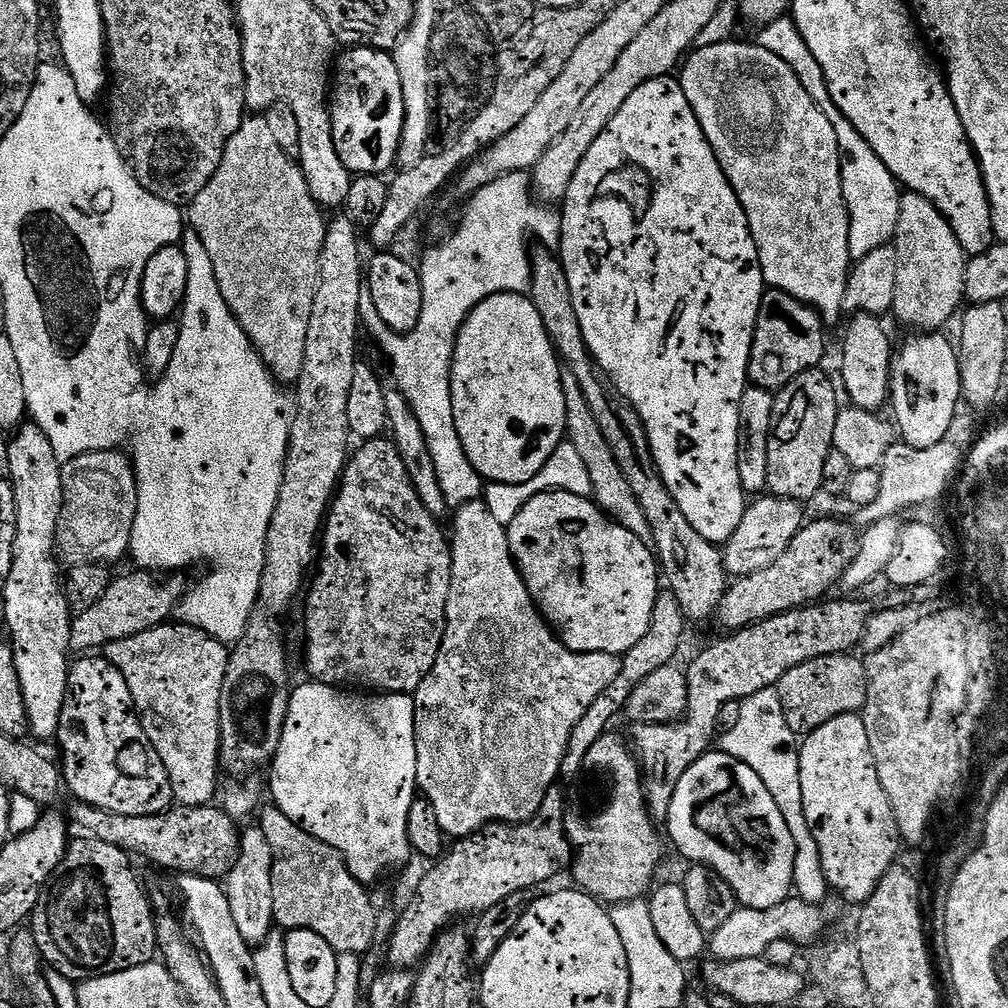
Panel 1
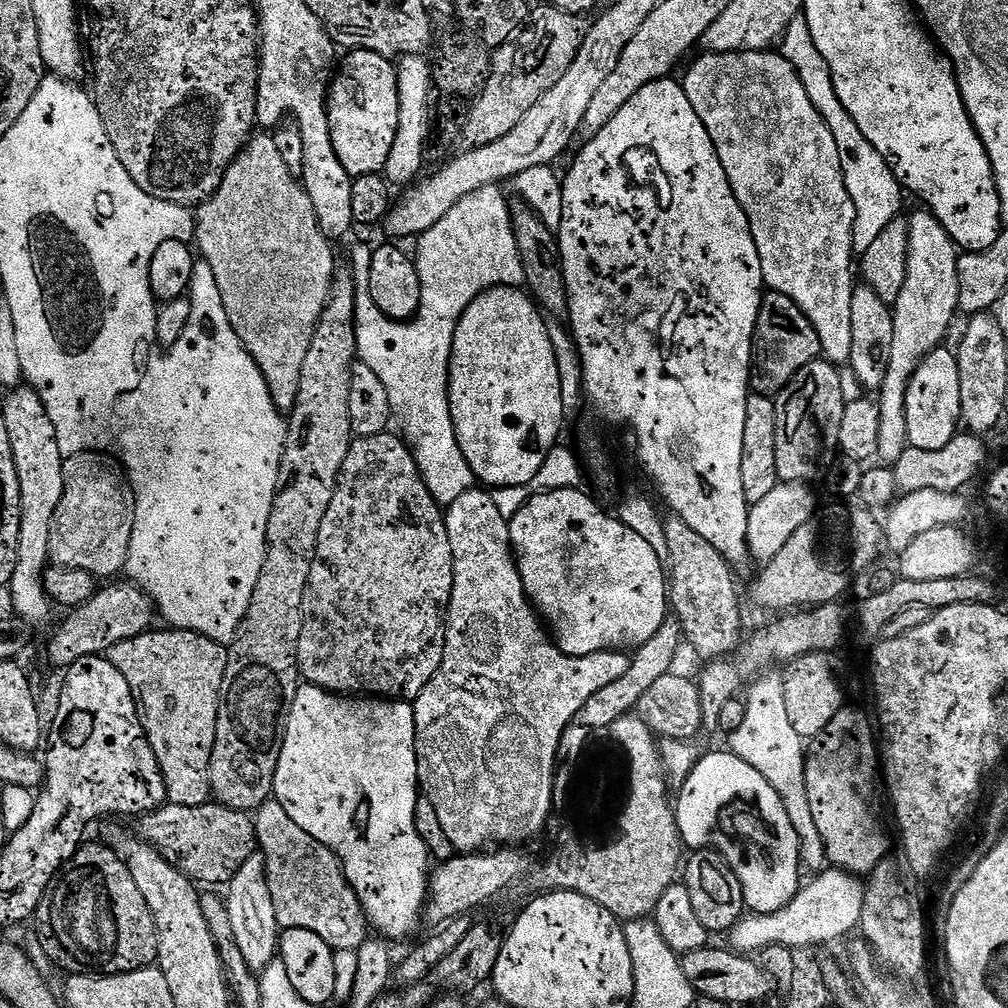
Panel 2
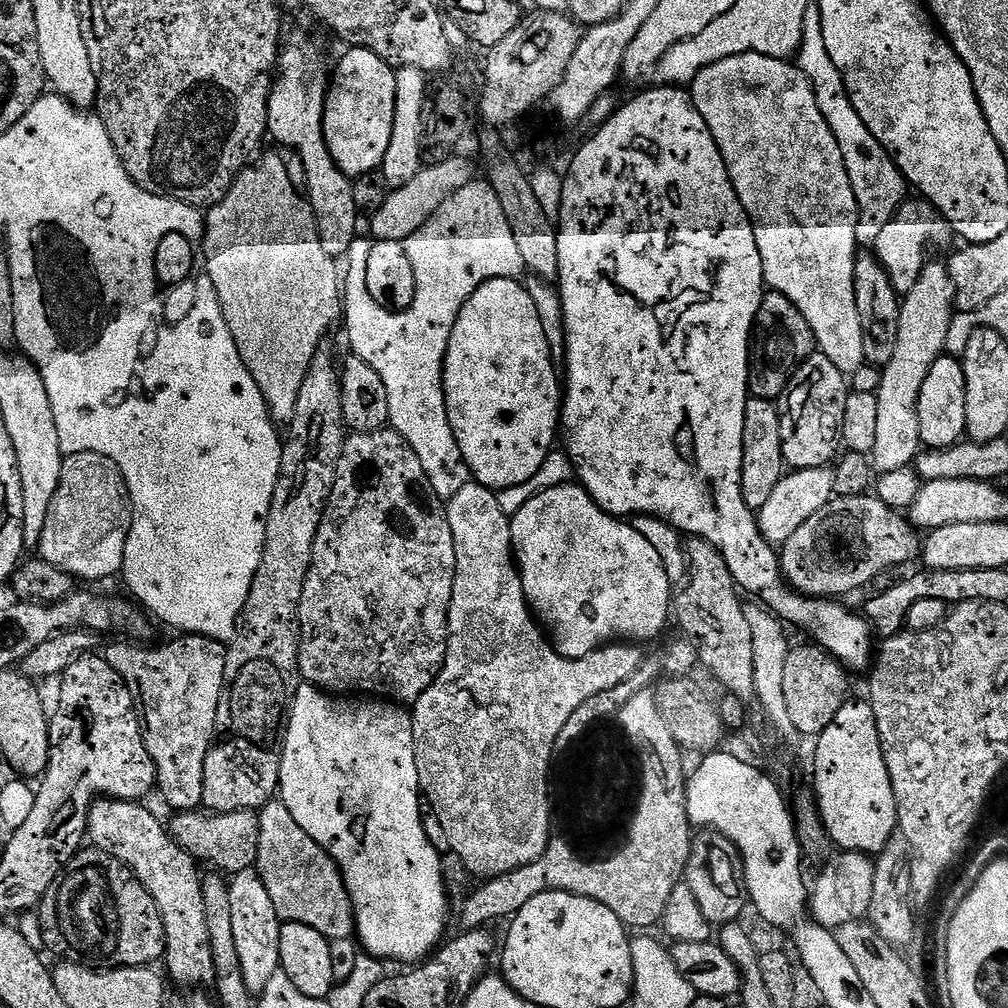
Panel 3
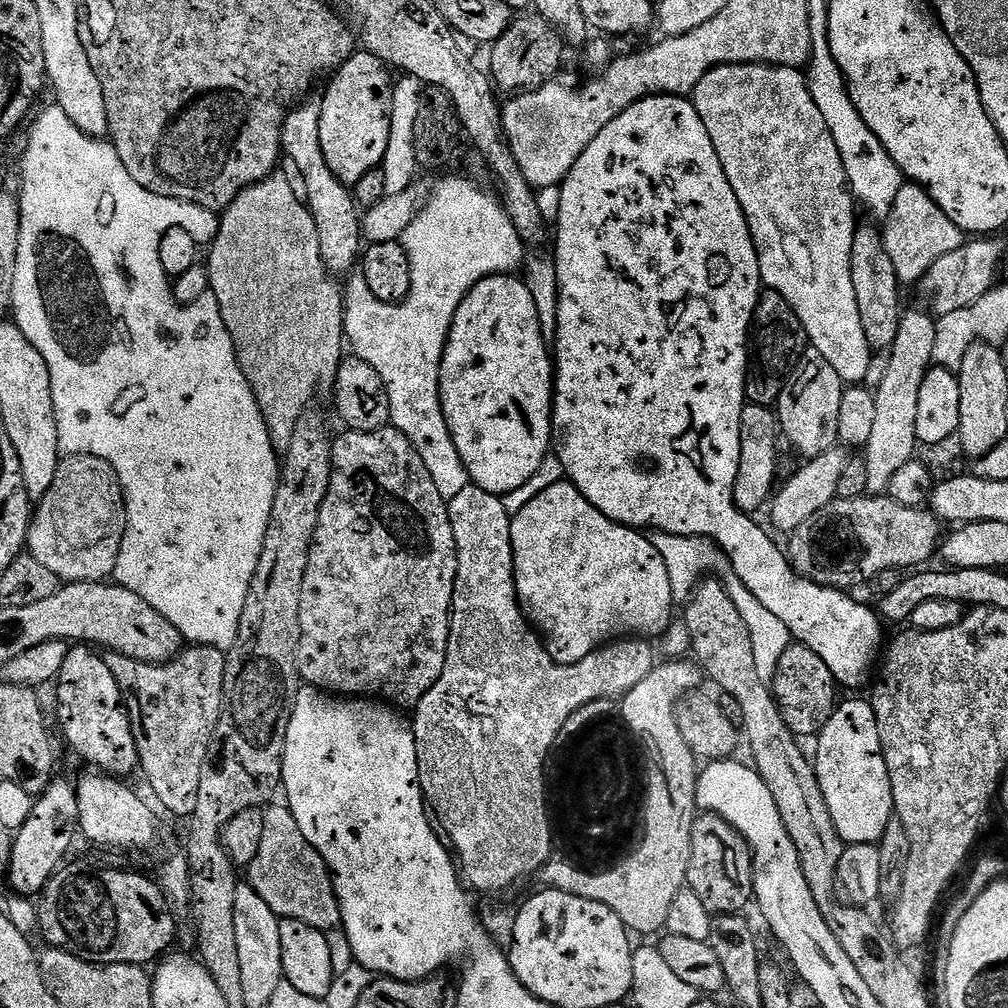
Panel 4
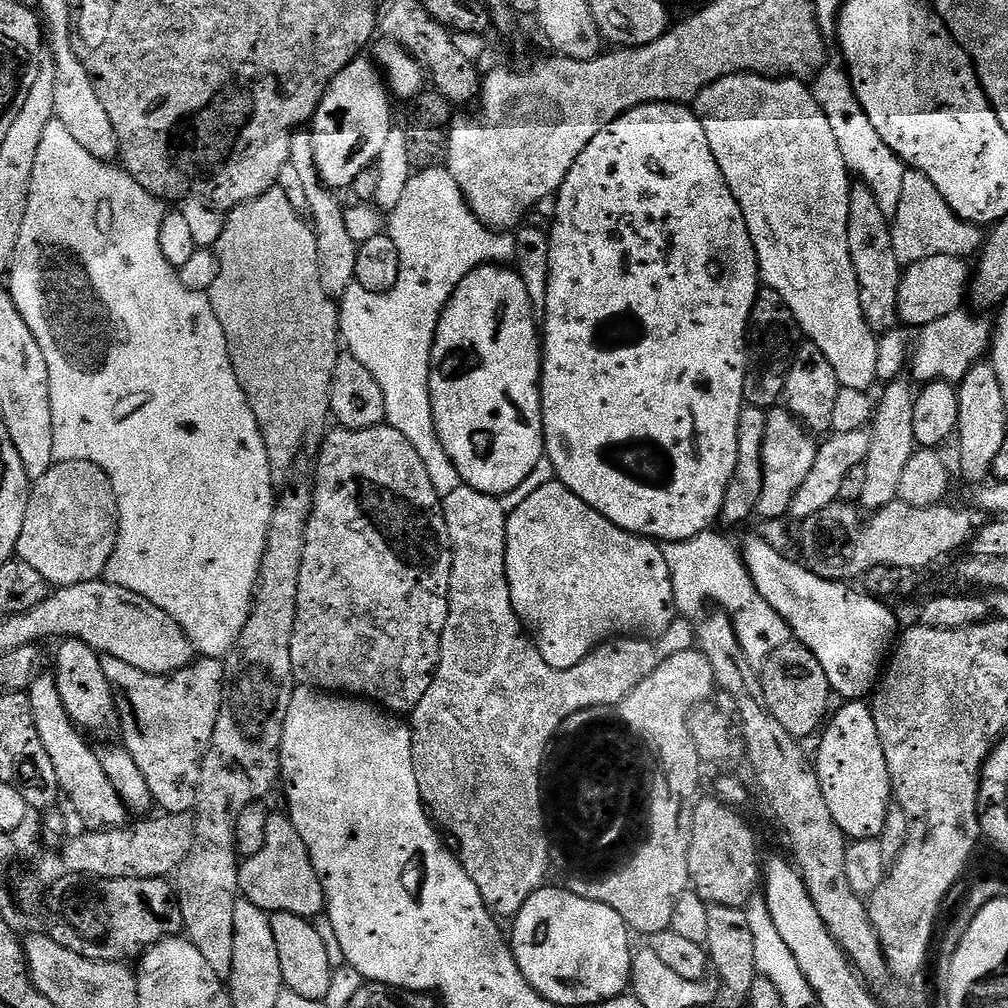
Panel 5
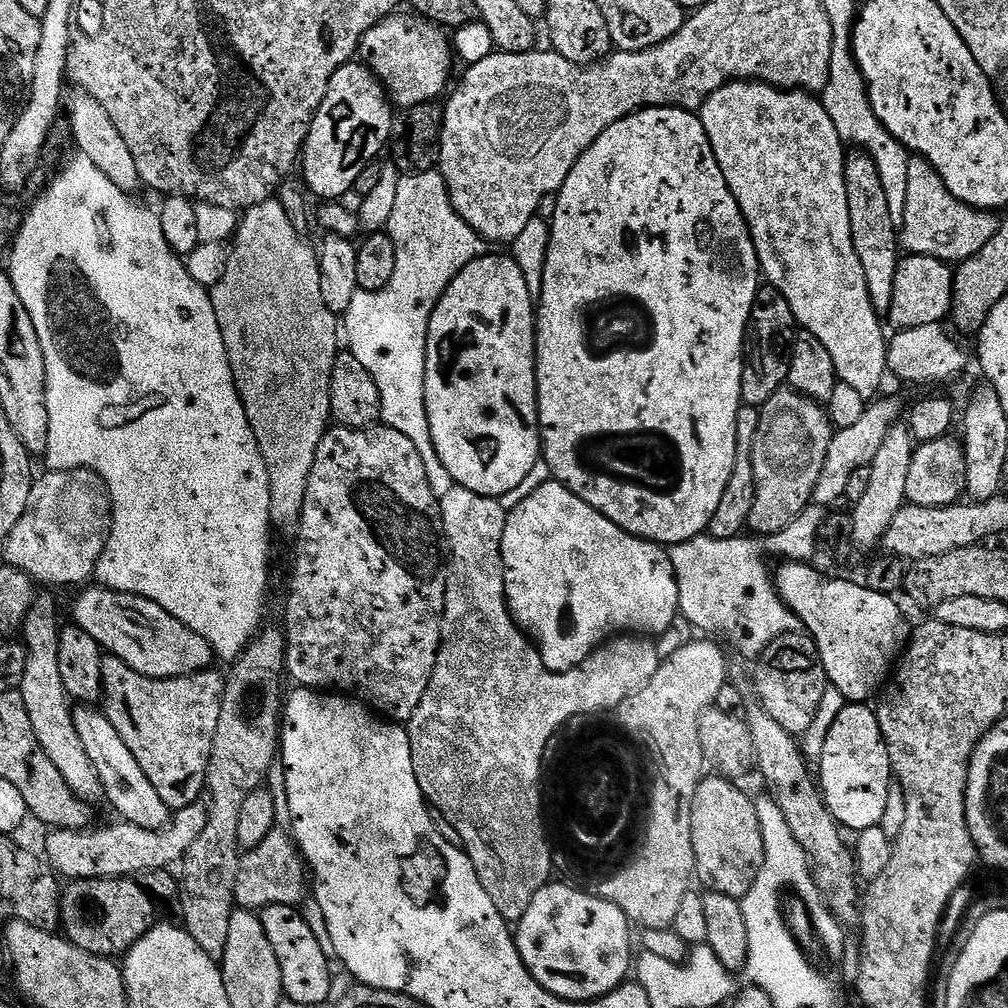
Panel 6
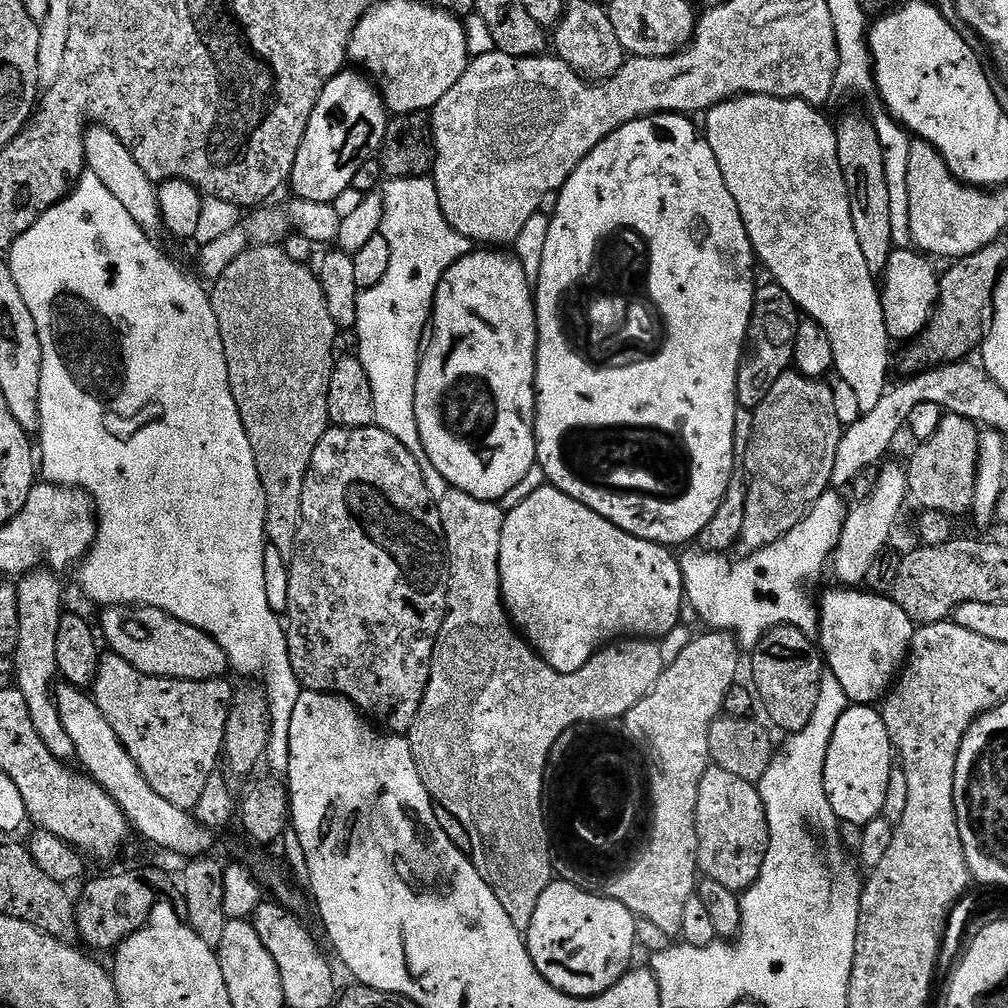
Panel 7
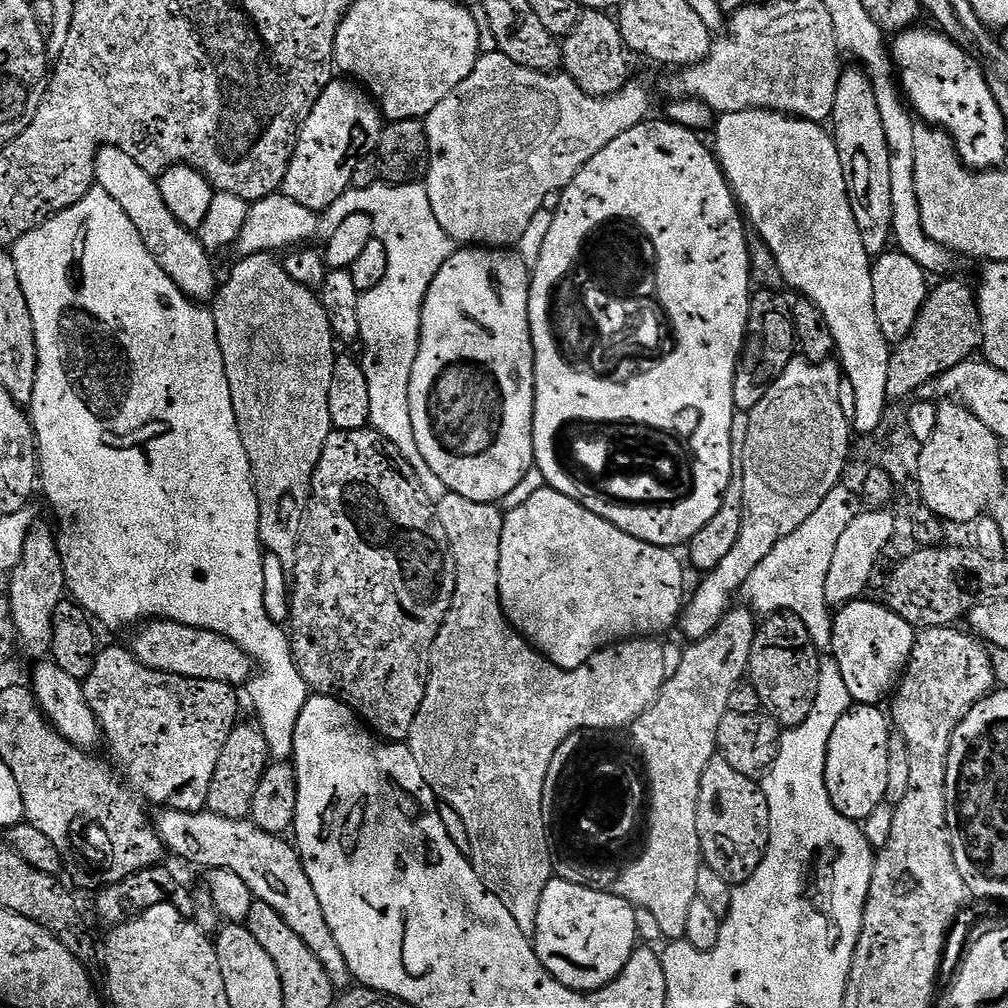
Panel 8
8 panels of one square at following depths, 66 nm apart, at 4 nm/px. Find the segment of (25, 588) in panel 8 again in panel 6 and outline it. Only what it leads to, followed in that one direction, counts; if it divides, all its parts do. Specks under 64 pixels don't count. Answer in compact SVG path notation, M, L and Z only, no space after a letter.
M44 594L37 595L36 601L30 606L30 614L26 614L22 629L22 643L28 653L26 654L26 674L22 674L22 682L18 691L22 702L26 702L26 714L30 714L30 726L34 726L34 738L38 738L38 746L42 746L42 750L46 750L46 758L50 758L50 762L54 762L58 774L62 774L62 778L66 778L66 786L70 786L70 790L79 800L96 806L96 803L104 800L104 787L98 778L98 770L94 770L94 765L90 763L86 749L80 741L72 717L74 704L68 699L66 686L62 686L62 673L58 667L58 642L61 627L62 621L60 621L59 614L56 613L55 598L44 596Z

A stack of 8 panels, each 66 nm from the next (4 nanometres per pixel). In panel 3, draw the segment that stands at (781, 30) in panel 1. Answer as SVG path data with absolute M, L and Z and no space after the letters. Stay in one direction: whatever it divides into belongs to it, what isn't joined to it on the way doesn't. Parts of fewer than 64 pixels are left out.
M810 6L806 10L798 67L814 90L818 110L822 110L826 126L830 126L834 138L838 140L838 150L842 150L842 162L846 162L846 174L850 174L850 186L854 190L854 198L860 211L856 221L856 243L860 246L875 245L878 234L882 234L882 226L886 226L886 222L890 222L900 205L905 203L906 181L904 175L896 168L895 159L880 145L878 138L870 134L862 118L858 118L858 110L854 110L850 102L842 74L834 66L826 50L820 9L816 6Z

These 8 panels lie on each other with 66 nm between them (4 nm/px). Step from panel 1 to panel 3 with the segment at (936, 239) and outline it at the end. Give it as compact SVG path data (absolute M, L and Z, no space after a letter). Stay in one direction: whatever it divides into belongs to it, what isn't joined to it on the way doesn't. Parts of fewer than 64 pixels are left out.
M925 263L920 276L910 291L903 293L898 318L898 342L894 358L880 373L880 384L875 392L878 404L878 431L870 453L877 473L909 467L921 451L920 431L916 406L918 394L930 366L945 351L948 326L954 315L955 292L948 274L947 263Z

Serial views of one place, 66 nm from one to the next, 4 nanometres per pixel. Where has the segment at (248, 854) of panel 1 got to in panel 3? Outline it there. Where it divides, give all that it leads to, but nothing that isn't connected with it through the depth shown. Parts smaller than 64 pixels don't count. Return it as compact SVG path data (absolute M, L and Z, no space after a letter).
M255 867L247 868L231 877L228 885L230 890L230 918L234 922L234 943L238 945L238 962L242 962L242 978L246 978L246 990L259 994L266 990L270 978L280 971L280 925L282 921L274 910L274 902L270 902L270 893L262 886L260 876Z

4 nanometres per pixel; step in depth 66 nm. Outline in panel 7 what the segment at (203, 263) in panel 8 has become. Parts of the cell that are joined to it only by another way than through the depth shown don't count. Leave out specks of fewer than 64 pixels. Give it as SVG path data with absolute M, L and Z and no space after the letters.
M92 126L85 131L84 158L87 171L93 172L101 180L102 186L106 186L106 190L110 190L110 194L114 194L114 198L118 198L118 202L126 206L126 214L134 218L134 222L142 231L149 234L161 231L160 207L156 197L157 185L150 178L146 178L142 166L134 162L134 154L130 154L130 150L122 146L122 142L111 130Z

